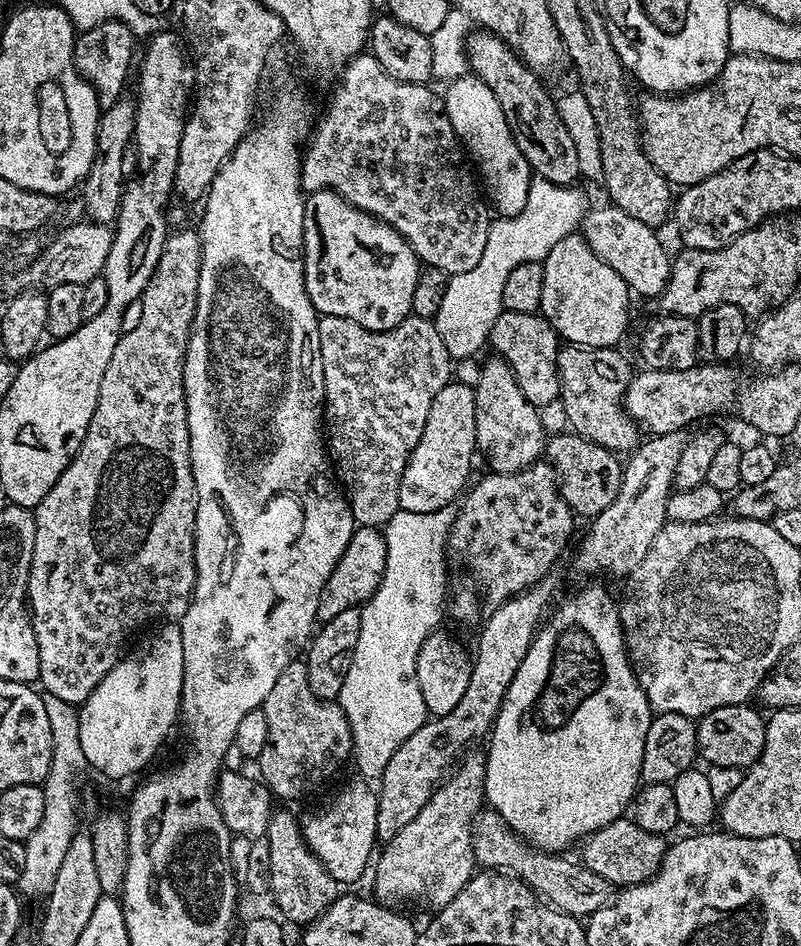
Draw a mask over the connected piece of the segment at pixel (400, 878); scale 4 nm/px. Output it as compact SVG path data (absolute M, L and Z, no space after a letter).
M463 757L464 765L457 767L433 792L430 802L418 810L414 822L402 826L394 838L383 845L384 853L375 861L376 864L376 893L377 901L388 906L400 906L396 904L412 904L417 900L420 904L429 904L432 910L445 908L455 896L470 882L478 865L476 855L472 849L473 825L476 817L485 807L484 798L484 761L485 757Z

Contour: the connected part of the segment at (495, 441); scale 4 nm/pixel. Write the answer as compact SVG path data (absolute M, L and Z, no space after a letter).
M499 358L484 360L476 387L476 446L492 472L520 472L541 459L546 448L541 409L535 408L518 390L510 366Z

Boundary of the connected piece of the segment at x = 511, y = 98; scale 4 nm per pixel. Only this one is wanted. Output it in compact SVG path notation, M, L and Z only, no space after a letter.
M484 30L477 34L469 35L468 42L464 46L464 53L468 56L468 66L471 75L477 76L486 86L490 86L494 98L498 98L498 106L502 106L502 114L506 114L506 122L510 130L516 136L518 150L526 154L526 162L532 167L533 173L558 185L575 185L581 179L578 166L578 146L574 146L574 138L570 138L570 130L566 130L566 122L562 122L560 109L552 100L547 90L540 82L541 77L533 72L507 44L498 36Z

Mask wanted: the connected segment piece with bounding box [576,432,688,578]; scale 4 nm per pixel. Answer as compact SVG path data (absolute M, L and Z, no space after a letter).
M671 432L661 436L649 435L627 457L623 465L622 486L618 490L618 498L602 510L589 524L588 533L580 544L580 553L576 556L576 568L585 572L588 578L596 578L599 572L608 576L627 577L635 570L638 562L646 558L646 550L654 546L654 538L662 530L668 520L666 502L674 491L672 479L674 466L678 466L678 458L682 458L682 450L686 446L688 436L684 432Z

